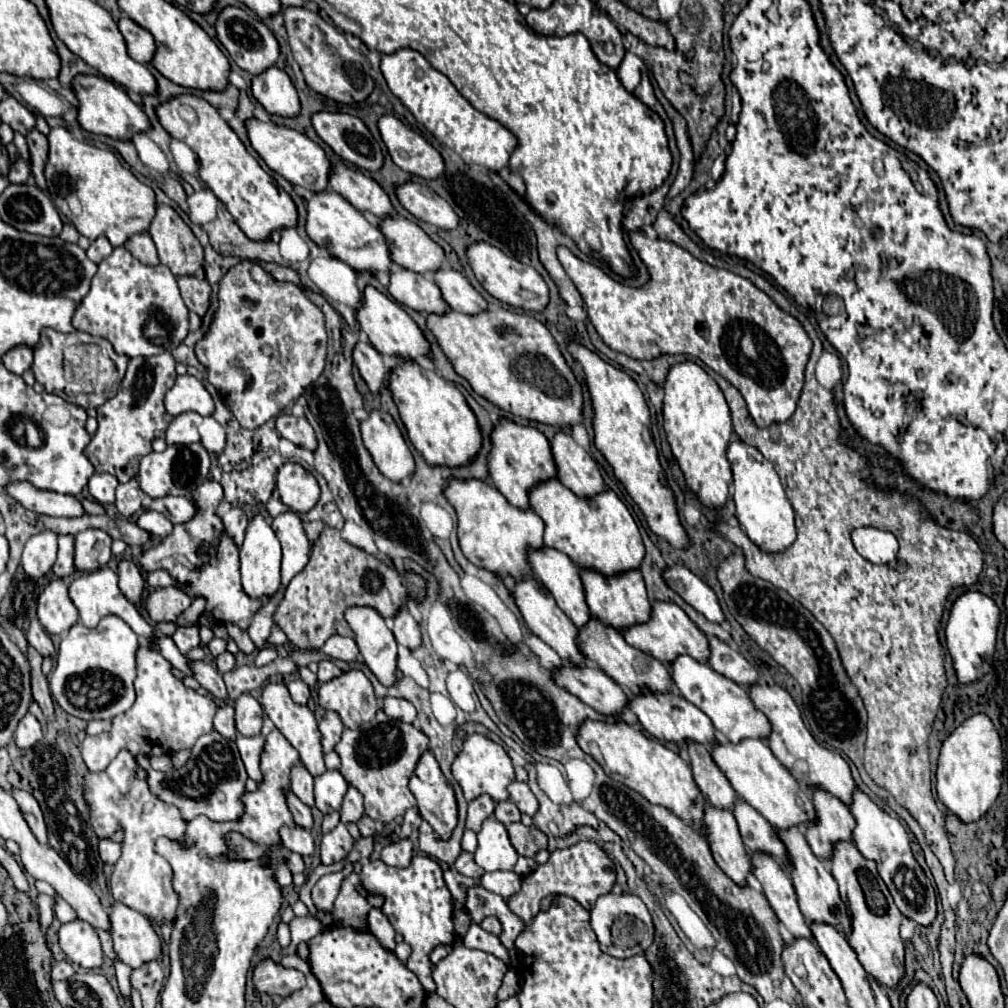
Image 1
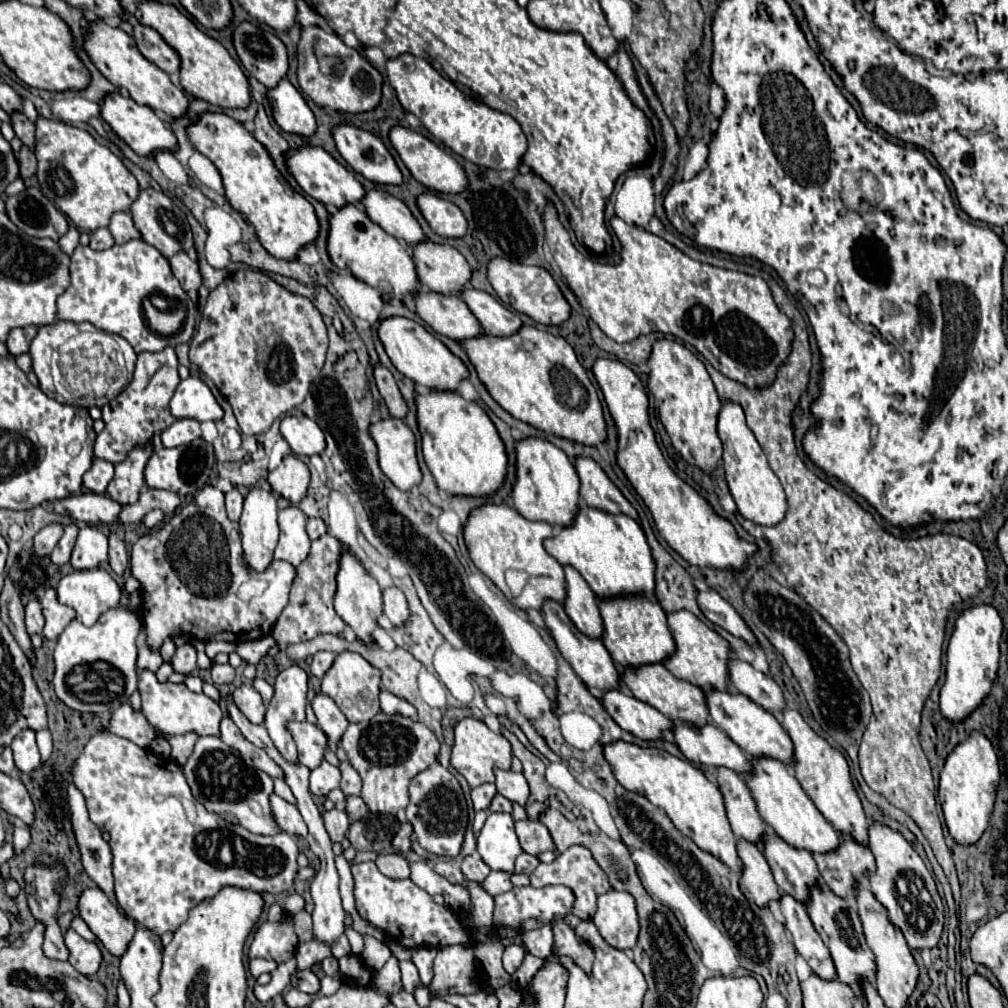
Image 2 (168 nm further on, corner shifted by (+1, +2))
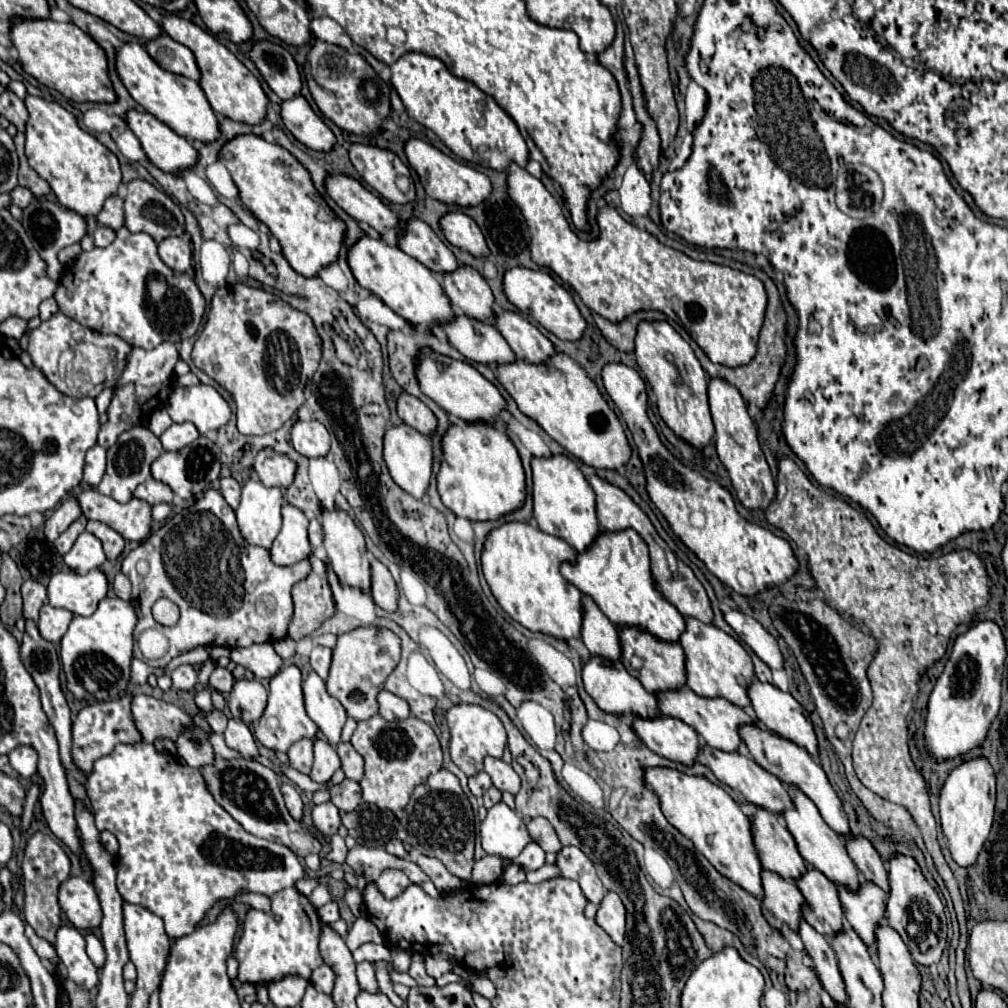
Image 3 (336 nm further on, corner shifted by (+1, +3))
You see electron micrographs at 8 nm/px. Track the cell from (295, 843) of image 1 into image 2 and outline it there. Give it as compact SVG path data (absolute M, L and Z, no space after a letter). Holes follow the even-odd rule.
M271 795L269 797L271 801L271 811L273 811L273 819L275 823L281 827L281 831L293 835L293 837L301 837L305 839L307 837L307 825L299 813L299 809L291 803L287 803L285 799L281 799L279 795Z

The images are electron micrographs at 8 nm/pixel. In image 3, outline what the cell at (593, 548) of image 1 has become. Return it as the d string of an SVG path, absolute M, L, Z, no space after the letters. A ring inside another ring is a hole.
M631 528L599 534L585 552L577 554L575 564L565 562L561 566L561 574L569 584L591 596L615 626L637 626L663 642L677 642L685 632L683 616L653 588L647 544Z

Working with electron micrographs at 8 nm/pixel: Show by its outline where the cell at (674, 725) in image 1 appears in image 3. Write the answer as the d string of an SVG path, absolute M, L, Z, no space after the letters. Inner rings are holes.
M703 746L703 756L705 756L705 760L709 762L711 772L719 778L719 782L723 782L723 784L731 786L733 790L741 792L743 798L745 798L749 804L755 804L755 806L759 806L759 808L765 808L765 810L769 810L769 812L773 812L773 814L777 814L777 816L783 814L785 810L795 808L795 804L793 804L793 800L791 800L791 796L789 796L785 784L783 784L777 776L773 776L773 774L769 774L767 770L763 770L755 760L743 756L741 752L721 752L721 750L717 750L717 748Z

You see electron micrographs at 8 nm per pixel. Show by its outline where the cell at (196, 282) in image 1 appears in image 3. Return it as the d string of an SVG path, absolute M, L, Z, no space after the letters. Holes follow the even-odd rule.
M181 236L163 238L157 244L157 248L159 248L161 260L169 264L169 268L173 268L175 272L191 272L191 266L193 266L191 244L185 242Z

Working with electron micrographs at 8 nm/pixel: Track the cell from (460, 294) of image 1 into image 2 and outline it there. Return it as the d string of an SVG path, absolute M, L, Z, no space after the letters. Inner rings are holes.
M465 287L459 297L469 307L469 311L475 315L475 319L479 321L483 331L489 335L507 337L507 335L513 335L521 327L519 315L515 315L513 311L503 307L497 299L493 299L485 291Z

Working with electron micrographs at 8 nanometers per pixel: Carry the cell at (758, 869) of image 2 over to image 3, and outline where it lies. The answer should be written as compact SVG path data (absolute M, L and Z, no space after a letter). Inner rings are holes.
M763 870L763 890L765 898L761 900L765 918L775 930L781 930L787 924L793 932L799 932L799 924L803 920L805 898L799 892L793 880L781 880L781 876L773 876L773 872Z

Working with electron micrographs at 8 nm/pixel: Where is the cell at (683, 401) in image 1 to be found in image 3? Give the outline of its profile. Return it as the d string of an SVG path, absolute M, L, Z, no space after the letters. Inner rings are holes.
M641 320L637 324L635 336L635 360L657 396L657 410L665 424L691 446L707 446L715 436L707 402L707 374L695 358L691 346L675 332L669 322Z

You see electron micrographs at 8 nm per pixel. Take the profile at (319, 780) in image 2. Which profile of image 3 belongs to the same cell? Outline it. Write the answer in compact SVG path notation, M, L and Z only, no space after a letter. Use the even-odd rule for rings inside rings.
M317 738L313 742L313 754L315 754L315 762L313 762L311 778L315 782L327 782L327 780L331 780L331 776L335 774L335 770L341 768L341 760L337 756L337 750L331 744L327 744L325 740Z

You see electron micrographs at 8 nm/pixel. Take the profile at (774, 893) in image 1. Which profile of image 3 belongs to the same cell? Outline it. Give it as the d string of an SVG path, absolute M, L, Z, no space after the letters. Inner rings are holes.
M803 920L801 922L801 930L799 936L811 956L811 960L815 962L815 970L817 976L823 984L823 988L829 992L829 996L833 998L835 1004L847 1004L847 992L845 992L845 984L837 966L837 956L829 944L829 940L825 940L825 936L817 936L817 932L813 932L813 928L809 928L809 924Z

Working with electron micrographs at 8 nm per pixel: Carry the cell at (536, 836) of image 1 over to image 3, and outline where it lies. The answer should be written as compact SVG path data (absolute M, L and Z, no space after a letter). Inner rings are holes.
M533 818L529 824L527 824L527 830L531 834L531 838L545 850L545 852L559 852L563 846L559 842L559 836L555 832L555 828L549 824L547 818Z

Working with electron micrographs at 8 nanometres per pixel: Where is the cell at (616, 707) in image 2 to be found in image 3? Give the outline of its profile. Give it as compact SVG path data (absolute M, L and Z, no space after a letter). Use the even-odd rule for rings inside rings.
M669 716L653 720L635 718L635 734L649 750L683 766L693 766L703 748L695 728Z

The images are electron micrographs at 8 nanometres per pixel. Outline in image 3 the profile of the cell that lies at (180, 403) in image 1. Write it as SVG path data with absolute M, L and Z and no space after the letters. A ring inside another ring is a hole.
M205 384L197 386L175 386L169 400L167 412L173 422L193 422L199 434L209 430L219 430L231 418L231 408L227 400L213 388Z

